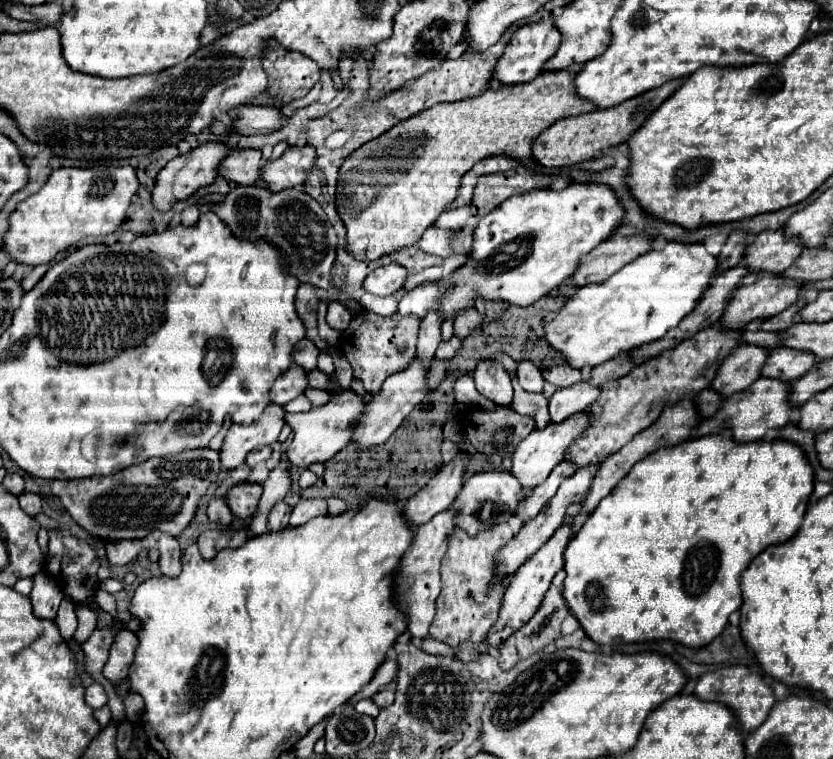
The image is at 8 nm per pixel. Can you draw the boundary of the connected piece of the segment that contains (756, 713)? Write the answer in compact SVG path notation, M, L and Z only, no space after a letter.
M729 665L729 667L721 667L721 669L705 673L695 687L695 695L699 699L719 701L719 703L725 703L727 707L731 707L737 713L745 735L759 729L765 723L765 717L769 715L771 707L775 705L773 689L767 685L763 675L753 673L749 667L743 667L743 665Z

